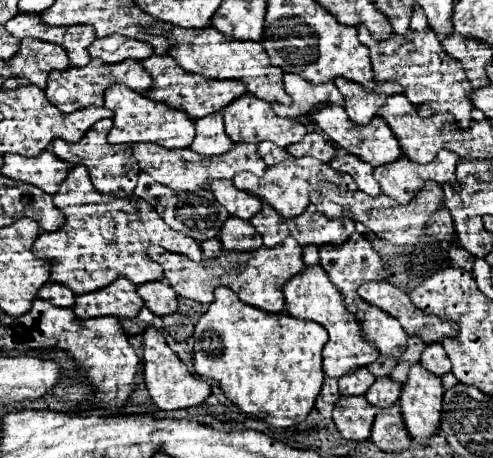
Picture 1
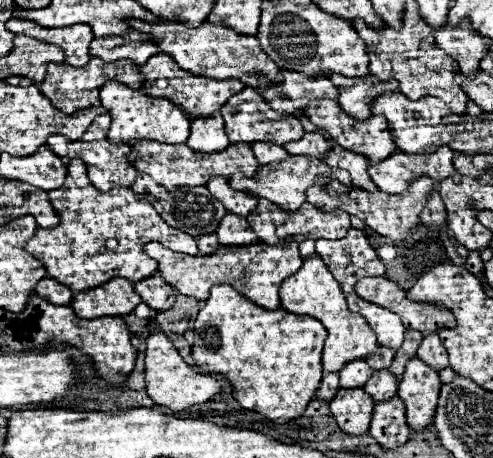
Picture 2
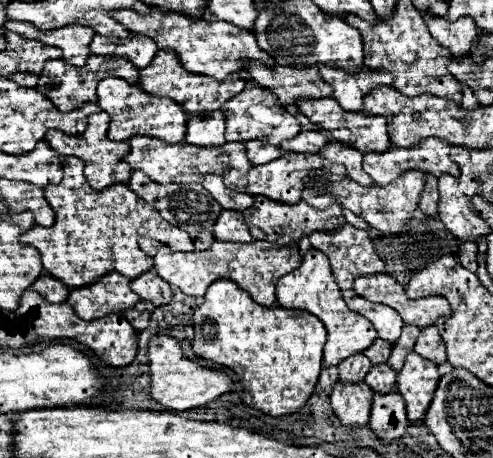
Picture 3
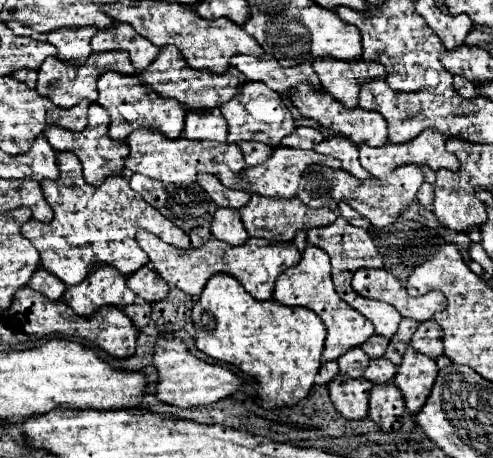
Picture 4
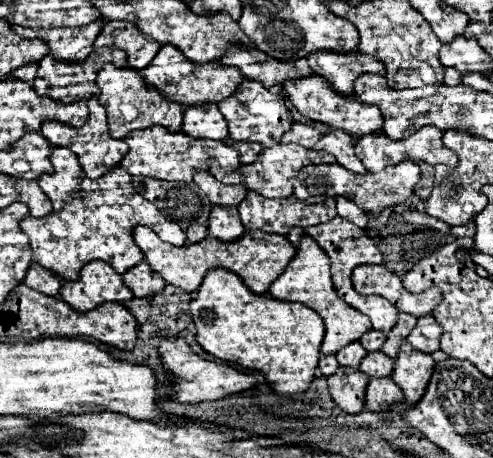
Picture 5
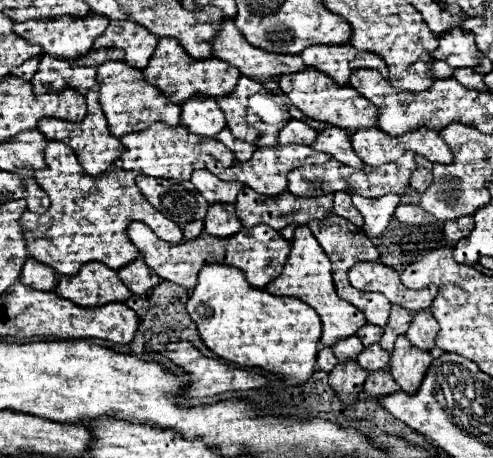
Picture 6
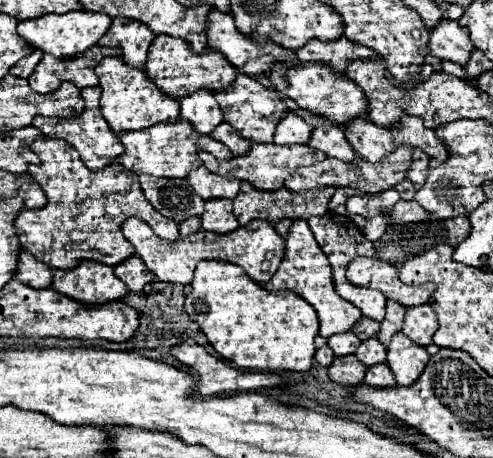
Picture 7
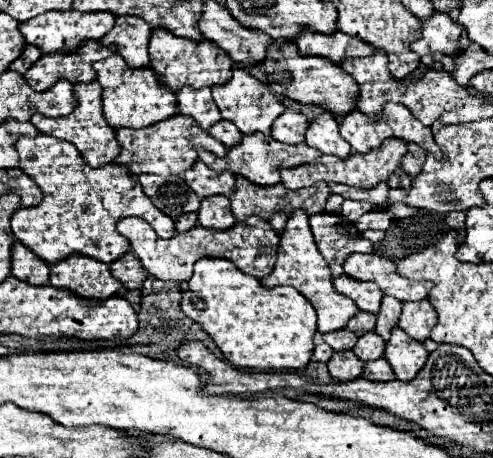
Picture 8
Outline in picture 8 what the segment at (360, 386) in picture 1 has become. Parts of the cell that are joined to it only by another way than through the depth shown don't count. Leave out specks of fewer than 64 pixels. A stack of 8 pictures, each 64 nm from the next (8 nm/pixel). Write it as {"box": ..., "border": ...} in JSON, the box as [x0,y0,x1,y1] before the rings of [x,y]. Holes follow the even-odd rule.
{"box":[322,328,358,350],"border":[[[342,328],[336,332],[326,332],[326,334],[322,334],[322,338],[334,350],[352,350],[356,346],[356,340],[358,340],[358,336],[348,328]]]}

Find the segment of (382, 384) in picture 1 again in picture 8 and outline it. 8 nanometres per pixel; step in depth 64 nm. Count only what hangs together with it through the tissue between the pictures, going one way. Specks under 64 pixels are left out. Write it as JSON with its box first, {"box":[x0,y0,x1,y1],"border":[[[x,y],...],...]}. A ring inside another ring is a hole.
{"box":[354,332,384,362],"border":[[[366,332],[366,334],[362,334],[358,338],[356,348],[354,348],[354,354],[360,360],[364,360],[364,362],[382,358],[382,354],[384,354],[384,340],[376,332]]]}

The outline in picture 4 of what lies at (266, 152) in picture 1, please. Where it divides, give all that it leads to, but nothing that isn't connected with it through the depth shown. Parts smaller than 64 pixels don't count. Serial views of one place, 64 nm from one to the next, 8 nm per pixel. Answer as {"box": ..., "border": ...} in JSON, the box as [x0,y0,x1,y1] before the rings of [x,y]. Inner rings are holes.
{"box":[240,142,272,166],"border":[[[244,142],[244,144],[240,144],[240,148],[242,148],[242,154],[244,154],[246,166],[262,164],[272,152],[272,148],[268,148],[266,144],[260,144],[260,142]]]}

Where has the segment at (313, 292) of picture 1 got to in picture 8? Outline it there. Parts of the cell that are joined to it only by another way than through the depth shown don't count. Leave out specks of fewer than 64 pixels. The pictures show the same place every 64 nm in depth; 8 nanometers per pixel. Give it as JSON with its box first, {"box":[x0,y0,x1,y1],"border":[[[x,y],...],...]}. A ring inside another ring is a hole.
{"box":[260,210,358,334],"border":[[[296,210],[296,212],[292,212],[292,216],[288,216],[286,226],[280,232],[280,252],[278,252],[274,270],[268,276],[264,276],[264,280],[260,280],[260,282],[266,288],[274,288],[280,284],[294,286],[302,296],[306,296],[318,314],[318,332],[322,332],[322,334],[344,328],[346,322],[358,312],[358,308],[356,308],[356,304],[352,304],[352,300],[348,300],[346,296],[340,296],[332,288],[330,268],[316,248],[316,242],[312,238],[310,224],[308,224],[308,214],[304,210]]]}

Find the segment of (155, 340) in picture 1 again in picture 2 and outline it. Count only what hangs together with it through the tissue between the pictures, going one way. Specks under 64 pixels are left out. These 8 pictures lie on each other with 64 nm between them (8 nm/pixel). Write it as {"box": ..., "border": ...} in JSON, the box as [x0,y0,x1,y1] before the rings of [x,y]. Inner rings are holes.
{"box":[146,330,222,412],"border":[[[154,330],[146,340],[146,388],[148,396],[158,406],[166,406],[172,412],[180,412],[212,400],[222,390],[222,382],[212,374],[200,374],[194,370],[194,366],[188,366],[174,348],[172,340],[164,332]]]}

